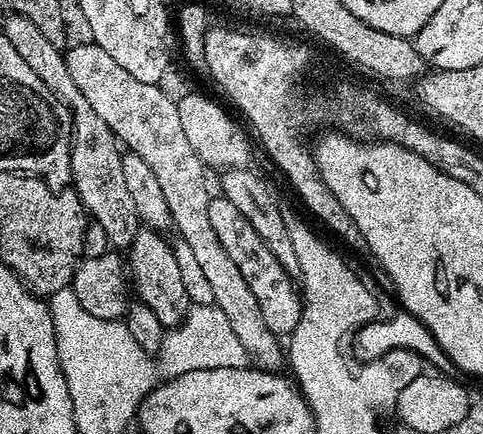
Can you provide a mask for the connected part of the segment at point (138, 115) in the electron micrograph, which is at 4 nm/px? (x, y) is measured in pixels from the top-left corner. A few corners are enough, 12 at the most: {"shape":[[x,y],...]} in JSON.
{"shape":[[72,45],[81,96],[165,192],[215,305],[258,369],[285,366],[209,221],[208,167],[162,85]]}

